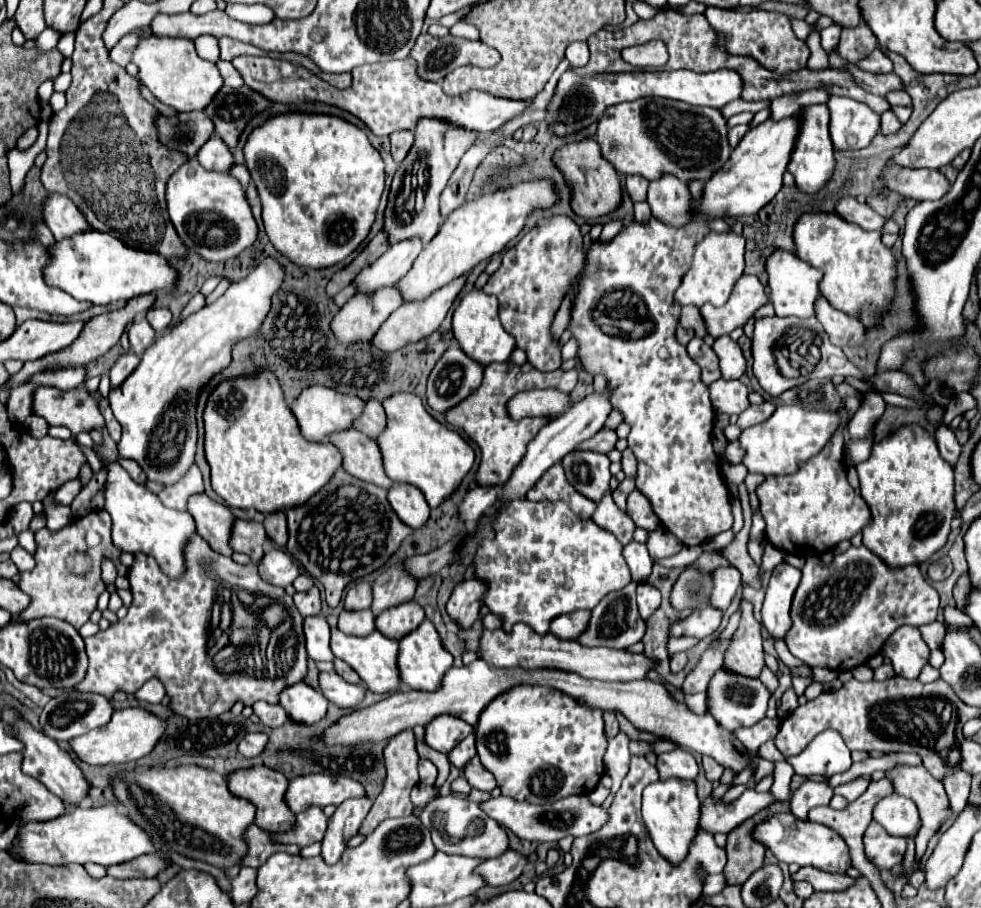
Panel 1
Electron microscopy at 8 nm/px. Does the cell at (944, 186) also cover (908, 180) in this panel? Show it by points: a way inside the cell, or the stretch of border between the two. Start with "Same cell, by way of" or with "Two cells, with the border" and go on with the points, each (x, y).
Same cell, by way of (926, 187)

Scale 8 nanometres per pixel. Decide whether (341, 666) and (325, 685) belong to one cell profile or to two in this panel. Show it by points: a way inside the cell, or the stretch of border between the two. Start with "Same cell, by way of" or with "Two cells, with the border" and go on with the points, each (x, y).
Two cells, with the border (335, 672), (338, 673), (338, 675), (341, 675), (346, 681), (348, 681), (348, 683), (356, 685), (362, 684)

